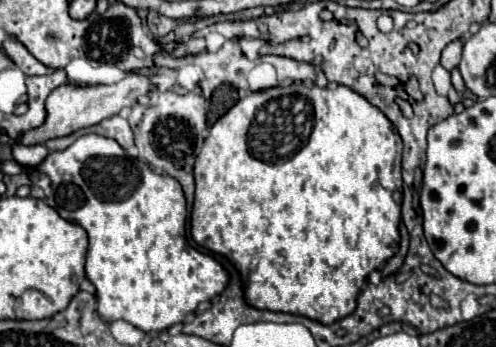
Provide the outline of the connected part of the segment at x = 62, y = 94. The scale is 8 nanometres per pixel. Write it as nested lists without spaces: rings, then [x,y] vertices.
[[[130,72],[126,78],[122,78],[120,82],[114,84],[98,84],[98,86],[72,86],[72,84],[64,84],[60,88],[56,88],[48,100],[46,100],[46,122],[30,132],[24,132],[18,142],[24,146],[34,146],[34,144],[42,144],[48,138],[60,138],[60,136],[68,136],[80,128],[88,128],[94,126],[98,122],[102,122],[104,118],[110,118],[114,114],[118,114],[122,108],[134,104],[140,96],[146,96],[154,90],[154,84],[150,80],[150,76],[140,74],[140,72]]]

